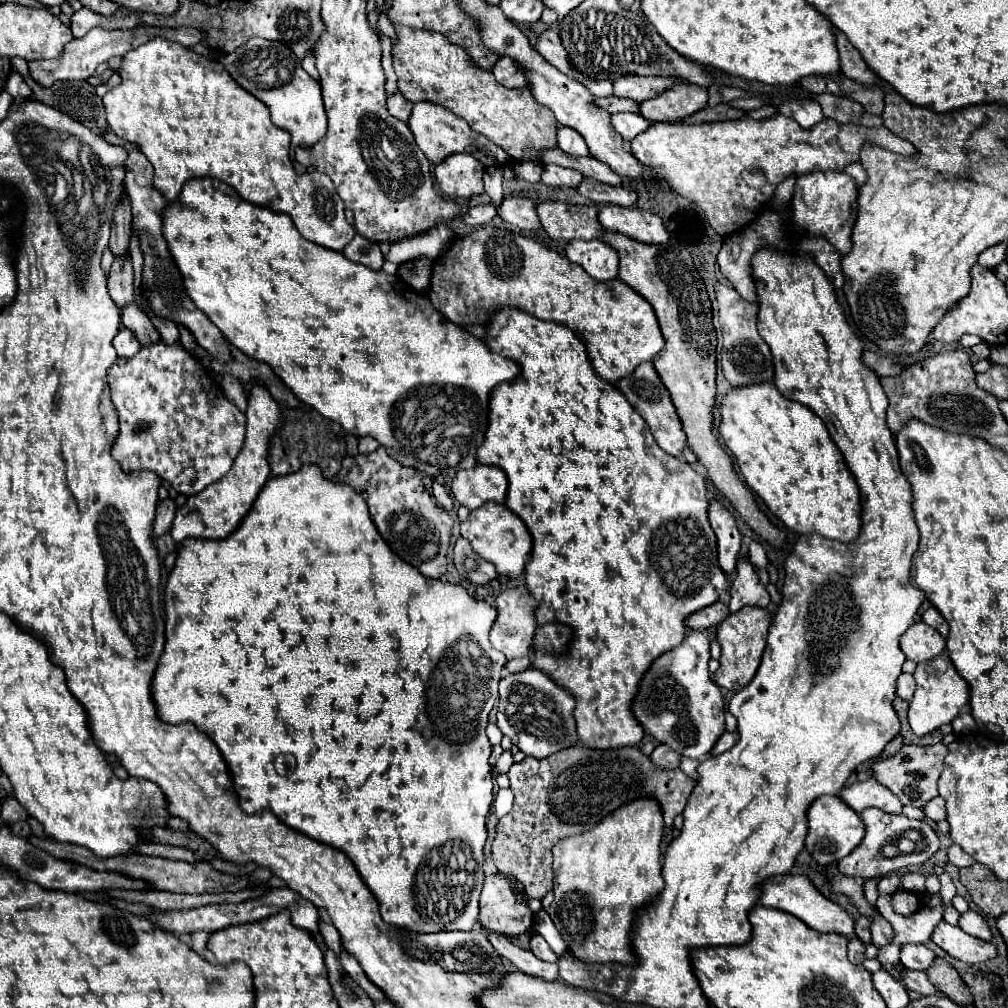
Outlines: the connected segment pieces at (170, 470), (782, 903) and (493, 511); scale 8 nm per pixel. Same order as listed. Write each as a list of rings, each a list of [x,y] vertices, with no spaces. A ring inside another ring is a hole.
[[[157,340],[141,348],[133,358],[117,358],[107,370],[111,400],[119,414],[119,436],[113,444],[113,458],[125,472],[153,470],[185,496],[195,496],[209,484],[225,476],[245,442],[245,414],[225,398],[211,374],[181,346]]]
[[[785,874],[785,876],[773,876],[773,878],[765,880],[763,886],[761,886],[759,902],[763,906],[769,906],[769,908],[785,910],[785,912],[797,916],[799,920],[803,920],[805,924],[809,924],[811,928],[815,928],[819,932],[837,932],[837,934],[845,936],[848,940],[856,937],[853,918],[841,906],[827,900],[819,890],[815,890],[807,876]]]
[[[487,502],[481,508],[473,510],[467,520],[461,522],[461,536],[469,540],[471,548],[485,560],[493,562],[499,574],[505,574],[509,578],[517,578],[523,574],[525,564],[531,558],[531,534],[527,532],[527,526],[519,516],[515,516],[507,506],[497,502]]]

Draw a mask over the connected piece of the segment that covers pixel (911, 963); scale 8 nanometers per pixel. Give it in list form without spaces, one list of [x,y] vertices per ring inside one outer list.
[[[905,944],[901,948],[901,964],[911,970],[927,970],[931,962],[935,960],[935,954],[931,948],[923,944]]]

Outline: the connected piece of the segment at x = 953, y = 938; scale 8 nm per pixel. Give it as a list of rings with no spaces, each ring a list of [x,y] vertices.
[[[947,922],[937,924],[937,928],[933,932],[933,942],[939,948],[943,948],[949,956],[953,956],[965,964],[989,962],[997,956],[997,948],[991,942],[969,936],[959,926],[951,926]]]

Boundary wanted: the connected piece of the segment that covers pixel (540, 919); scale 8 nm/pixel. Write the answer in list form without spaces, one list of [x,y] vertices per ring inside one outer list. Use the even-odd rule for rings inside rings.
[[[539,910],[539,912],[535,914],[535,926],[533,926],[533,928],[535,928],[537,934],[541,934],[541,936],[545,938],[551,950],[553,950],[557,956],[565,952],[565,942],[561,940],[559,930],[555,928],[553,920],[549,918],[549,914],[547,914],[545,910]]]

